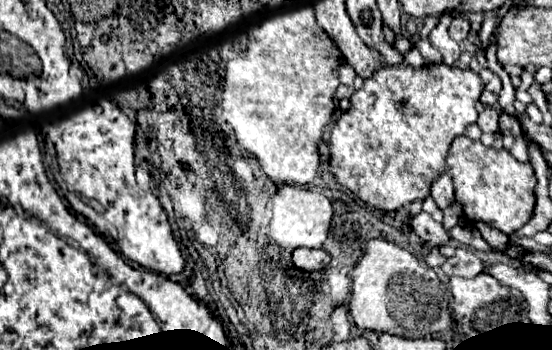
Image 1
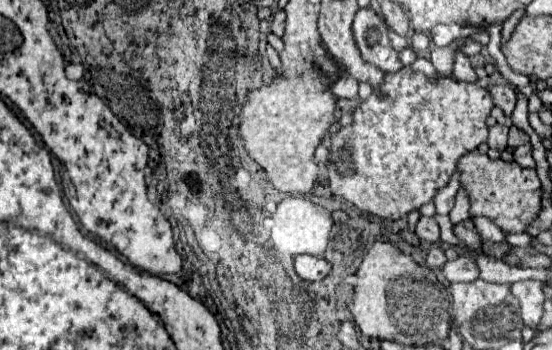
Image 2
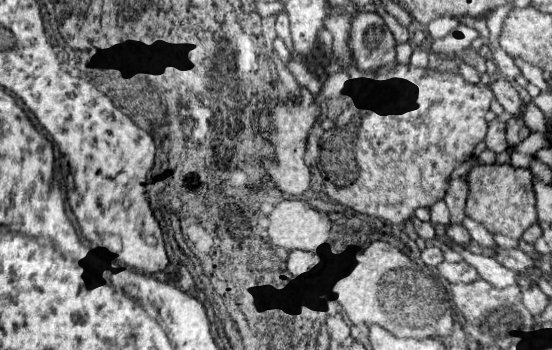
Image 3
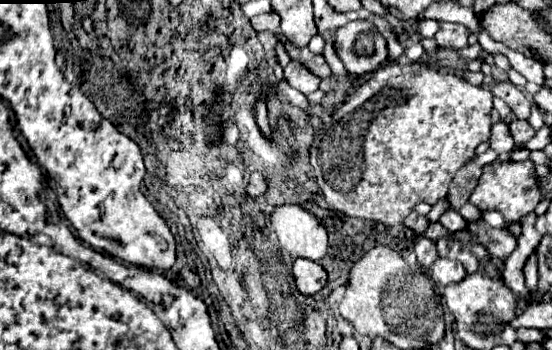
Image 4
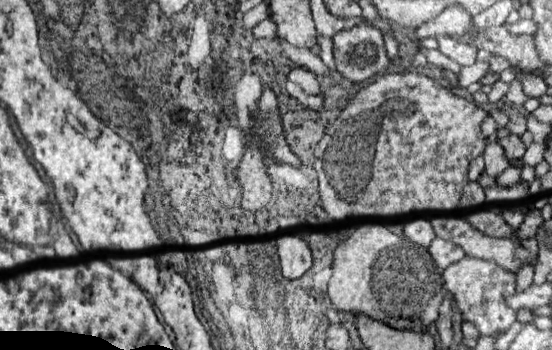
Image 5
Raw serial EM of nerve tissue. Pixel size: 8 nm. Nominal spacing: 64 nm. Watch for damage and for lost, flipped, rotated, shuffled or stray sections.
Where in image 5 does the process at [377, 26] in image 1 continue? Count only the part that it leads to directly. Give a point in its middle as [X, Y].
[360, 54]

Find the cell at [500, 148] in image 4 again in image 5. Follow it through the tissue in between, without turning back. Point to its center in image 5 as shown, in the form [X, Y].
[495, 158]

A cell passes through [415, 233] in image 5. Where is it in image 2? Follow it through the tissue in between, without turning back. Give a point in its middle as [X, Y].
[436, 258]

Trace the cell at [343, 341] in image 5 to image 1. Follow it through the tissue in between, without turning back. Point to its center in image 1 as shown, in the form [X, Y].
[341, 326]

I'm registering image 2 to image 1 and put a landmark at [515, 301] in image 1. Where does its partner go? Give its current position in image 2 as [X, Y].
[512, 306]

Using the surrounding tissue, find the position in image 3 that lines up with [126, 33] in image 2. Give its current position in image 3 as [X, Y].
[127, 33]

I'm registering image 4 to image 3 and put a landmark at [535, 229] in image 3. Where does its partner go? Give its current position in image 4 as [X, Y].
[537, 211]

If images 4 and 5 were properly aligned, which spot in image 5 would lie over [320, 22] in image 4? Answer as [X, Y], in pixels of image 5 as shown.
[322, 26]

